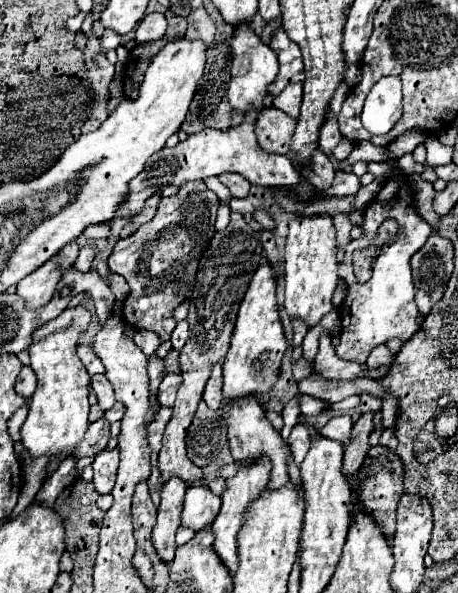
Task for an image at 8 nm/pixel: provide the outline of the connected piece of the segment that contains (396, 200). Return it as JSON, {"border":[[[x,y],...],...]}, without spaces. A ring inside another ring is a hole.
{"border":[[[387,181],[379,195],[367,205],[365,209],[365,229],[370,227],[370,234],[376,234],[381,223],[387,217],[395,217],[399,223],[399,233],[391,241],[387,241],[381,247],[381,253],[377,257],[373,277],[367,283],[357,283],[352,266],[353,252],[362,247],[362,244],[371,244],[374,238],[364,236],[363,238],[352,240],[346,247],[344,262],[339,264],[339,278],[344,280],[347,286],[347,297],[339,307],[339,317],[341,317],[341,343],[335,349],[339,359],[351,361],[351,363],[365,363],[369,353],[387,343],[389,339],[401,339],[409,341],[417,331],[417,307],[413,301],[413,279],[411,279],[411,267],[409,259],[415,251],[419,251],[427,237],[431,235],[431,225],[419,217],[411,203],[411,187],[407,181]],[[373,225],[373,227],[371,227]]]}

